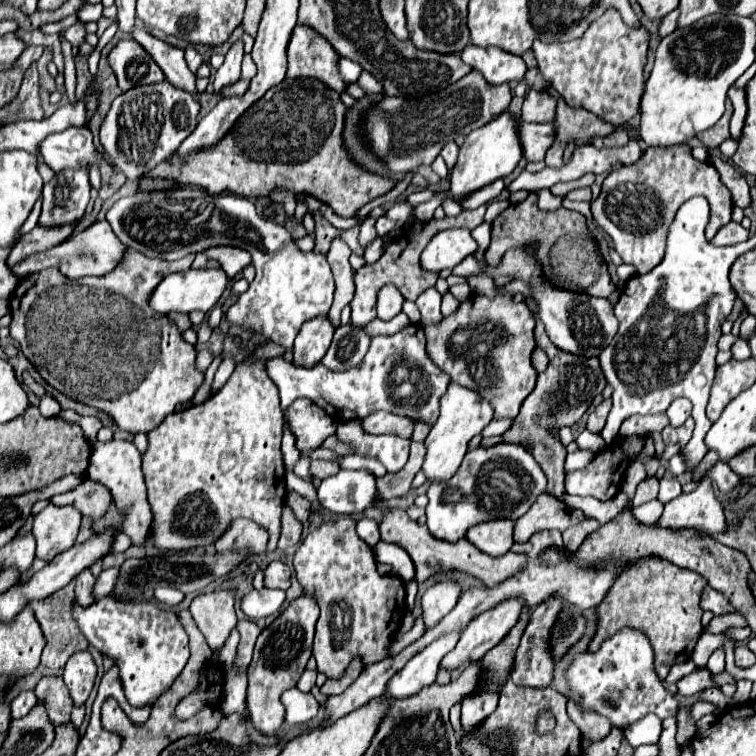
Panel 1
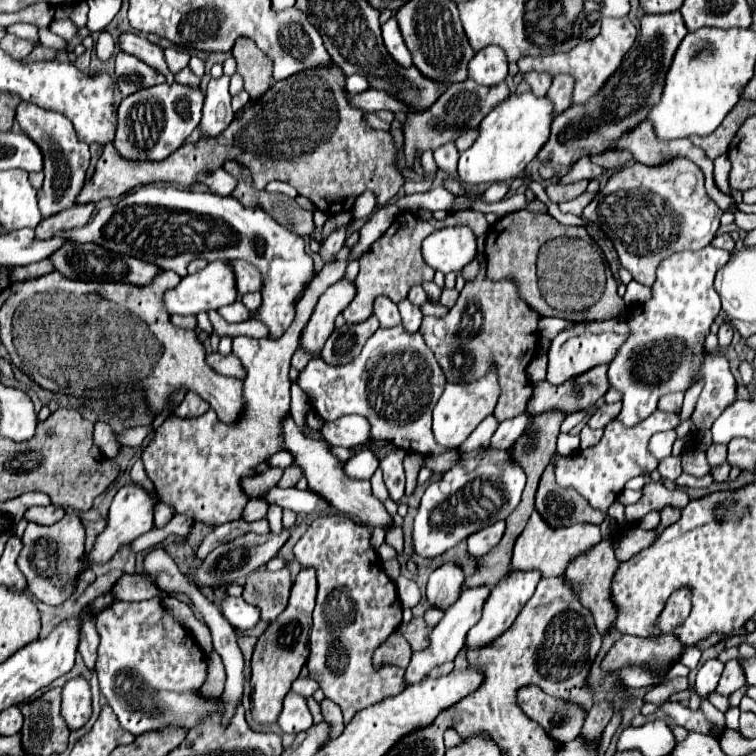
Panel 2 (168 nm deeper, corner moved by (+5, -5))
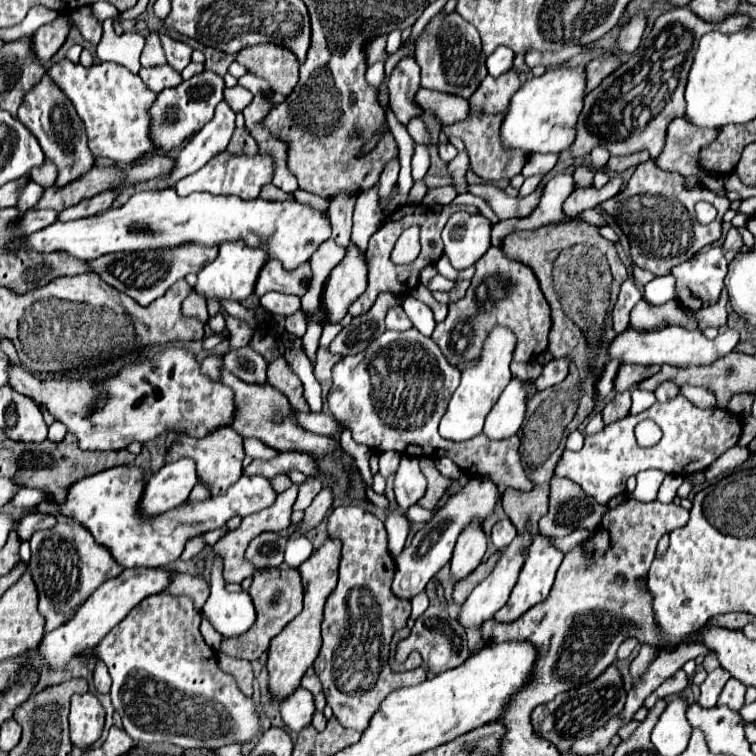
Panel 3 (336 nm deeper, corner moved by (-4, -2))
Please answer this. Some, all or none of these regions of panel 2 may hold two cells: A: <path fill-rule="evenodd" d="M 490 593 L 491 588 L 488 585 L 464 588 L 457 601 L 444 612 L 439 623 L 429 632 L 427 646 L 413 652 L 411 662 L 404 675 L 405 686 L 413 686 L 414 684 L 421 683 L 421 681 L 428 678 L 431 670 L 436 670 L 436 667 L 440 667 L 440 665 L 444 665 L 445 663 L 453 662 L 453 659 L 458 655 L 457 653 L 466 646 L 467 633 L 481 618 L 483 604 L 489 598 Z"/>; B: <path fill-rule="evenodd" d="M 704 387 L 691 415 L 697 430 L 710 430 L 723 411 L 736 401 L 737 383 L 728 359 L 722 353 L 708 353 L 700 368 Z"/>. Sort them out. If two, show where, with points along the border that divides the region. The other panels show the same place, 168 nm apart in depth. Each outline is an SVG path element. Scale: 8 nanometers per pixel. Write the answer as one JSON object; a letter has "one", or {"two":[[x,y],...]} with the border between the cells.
{"A":"one","B":"one"}

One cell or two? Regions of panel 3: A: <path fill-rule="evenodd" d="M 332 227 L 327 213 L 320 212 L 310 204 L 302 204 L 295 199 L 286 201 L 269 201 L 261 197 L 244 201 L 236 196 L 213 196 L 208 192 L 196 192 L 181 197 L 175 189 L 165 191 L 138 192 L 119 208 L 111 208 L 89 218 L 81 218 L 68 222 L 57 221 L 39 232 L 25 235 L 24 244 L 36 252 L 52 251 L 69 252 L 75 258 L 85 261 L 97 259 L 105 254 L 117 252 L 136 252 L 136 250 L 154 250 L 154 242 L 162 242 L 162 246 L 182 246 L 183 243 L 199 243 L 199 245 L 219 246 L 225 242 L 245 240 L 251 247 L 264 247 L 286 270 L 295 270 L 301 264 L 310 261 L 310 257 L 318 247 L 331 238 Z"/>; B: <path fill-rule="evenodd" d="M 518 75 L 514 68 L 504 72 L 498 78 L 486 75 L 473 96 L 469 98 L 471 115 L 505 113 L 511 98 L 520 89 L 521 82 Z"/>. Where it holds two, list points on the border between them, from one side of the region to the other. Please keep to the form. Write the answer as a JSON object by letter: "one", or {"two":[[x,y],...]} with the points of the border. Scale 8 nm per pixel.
{"A":"one","B":"one"}

